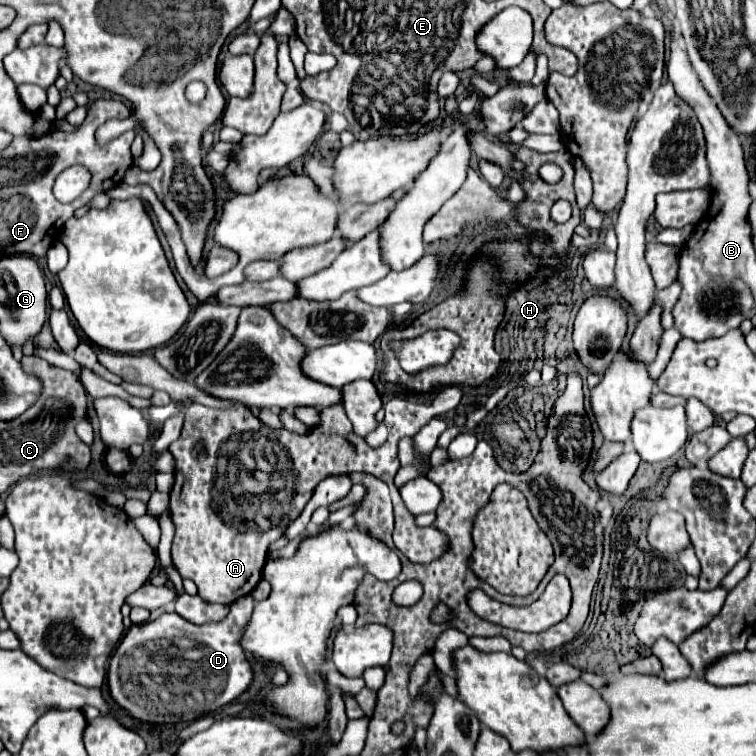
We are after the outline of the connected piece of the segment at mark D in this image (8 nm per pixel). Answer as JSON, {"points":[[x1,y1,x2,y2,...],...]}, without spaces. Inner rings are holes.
{"points":[[246,594,246,596,240,596,230,606,230,614,220,622,208,622,208,624,196,626,180,618,178,614,168,612,168,614,162,614,158,620,132,626,132,630,124,634,114,656,110,658,110,666,108,666,110,698,128,716,132,716,138,722,148,722,148,724,192,722,200,716,206,716,208,712,214,712,230,704,252,682,252,670,240,646,240,638,242,638,246,622,252,616,252,608,254,608,254,598]]}

